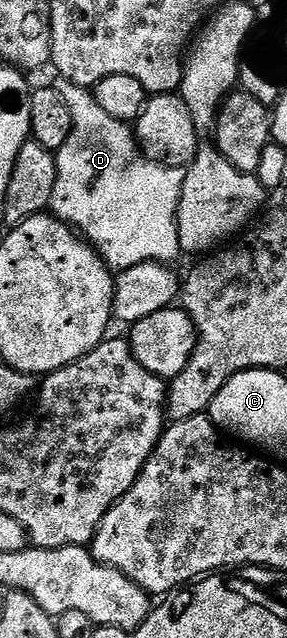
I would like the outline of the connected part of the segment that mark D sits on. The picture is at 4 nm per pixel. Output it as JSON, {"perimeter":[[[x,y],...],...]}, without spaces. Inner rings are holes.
{"perimeter":[[[60,79],[55,82],[54,88],[60,92],[62,99],[66,99],[66,107],[70,107],[72,134],[61,149],[55,150],[58,179],[54,183],[50,206],[52,216],[65,221],[87,239],[113,271],[138,267],[147,261],[172,263],[175,257],[181,256],[176,212],[185,170],[150,160],[137,145],[133,130],[125,122],[106,115],[85,86]]]}

